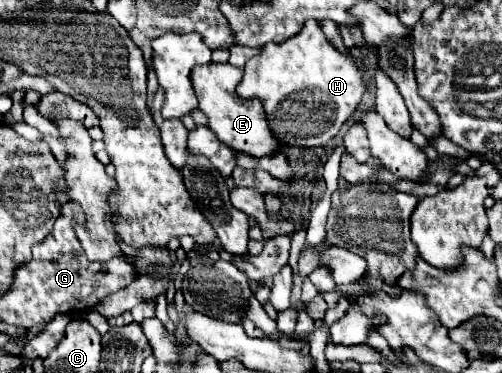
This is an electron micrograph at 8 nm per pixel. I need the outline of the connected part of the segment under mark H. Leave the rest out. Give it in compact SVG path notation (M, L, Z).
M307 20L297 36L283 44L267 44L245 64L237 96L259 98L273 136L281 142L281 152L291 160L299 152L327 144L337 136L341 124L353 114L363 96L363 80L351 56L339 54L325 38L315 20Z

